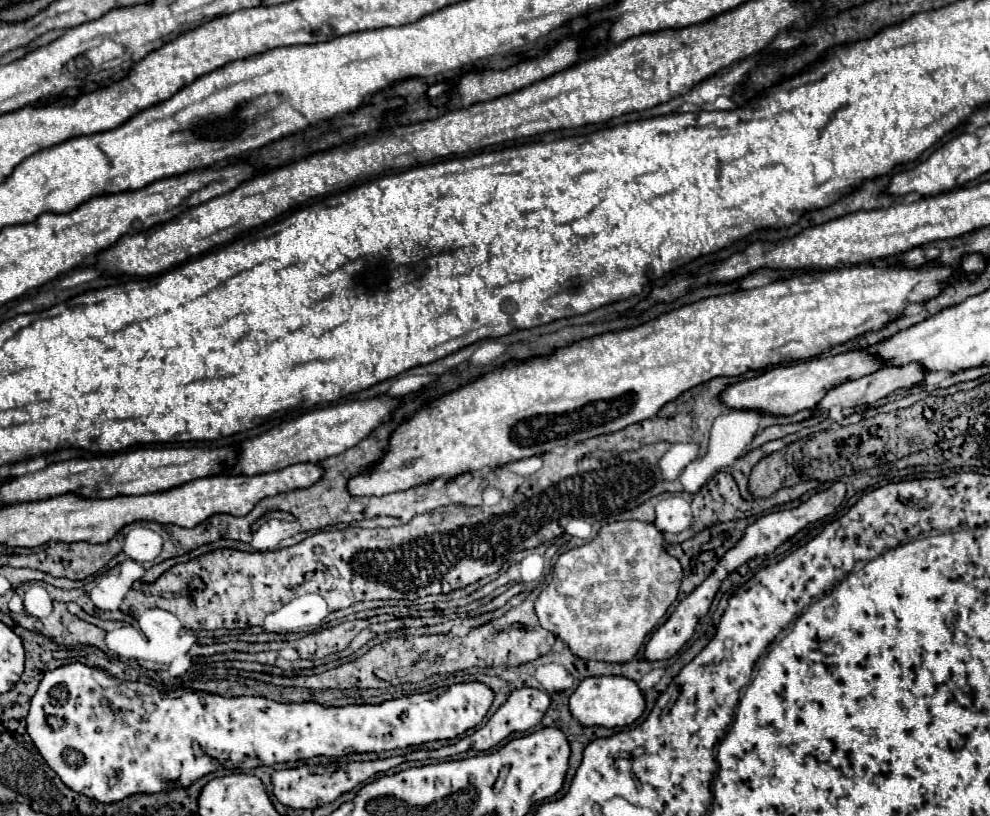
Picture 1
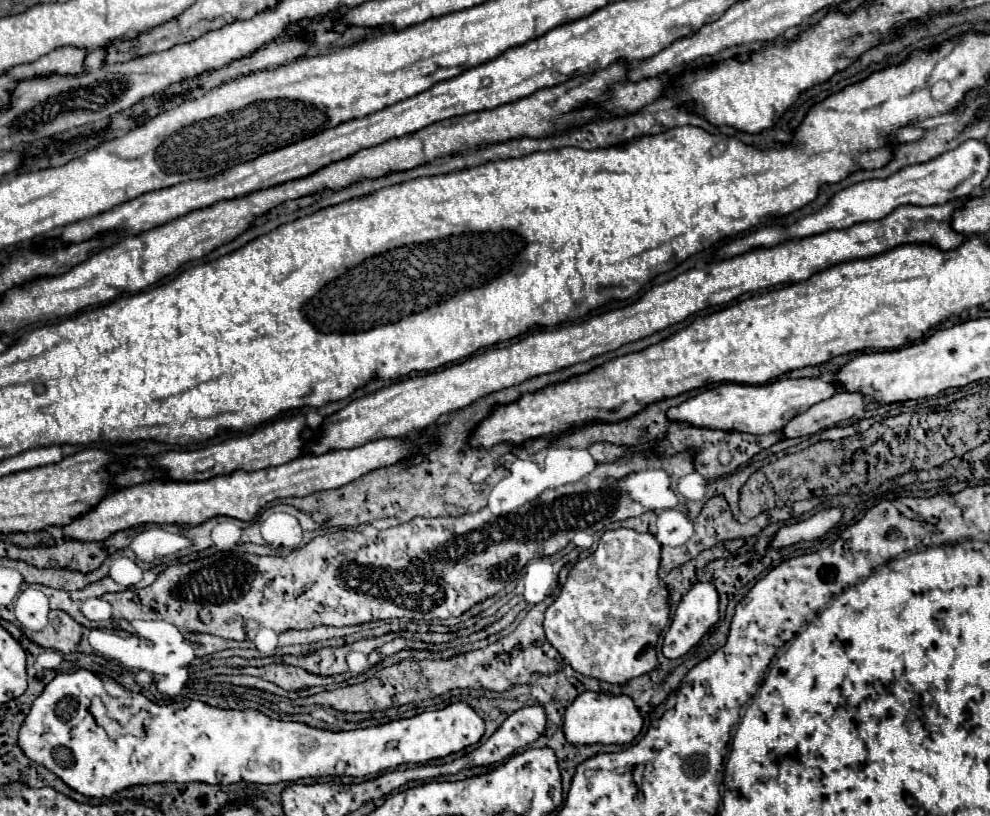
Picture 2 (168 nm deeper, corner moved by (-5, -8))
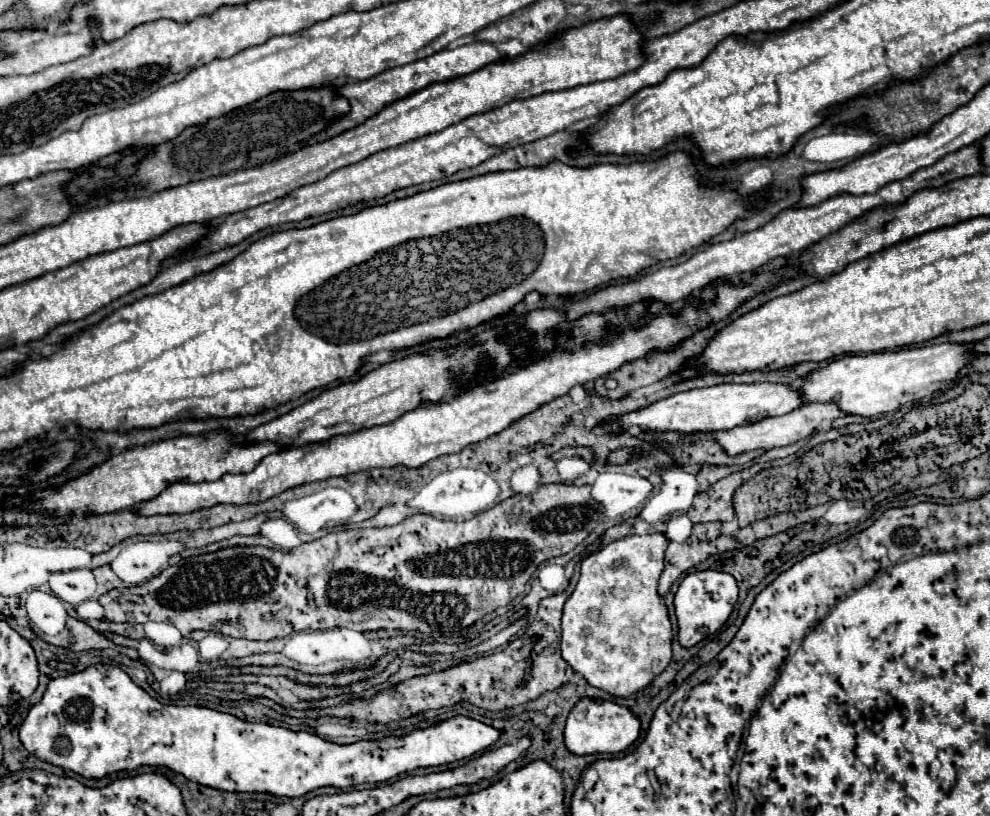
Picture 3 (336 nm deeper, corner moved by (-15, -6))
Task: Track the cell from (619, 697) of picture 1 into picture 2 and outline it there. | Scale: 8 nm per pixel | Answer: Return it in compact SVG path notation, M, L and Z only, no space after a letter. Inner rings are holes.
M584 691L578 695L564 711L564 737L568 743L580 747L580 745L624 745L630 743L642 729L642 717L634 705L634 701L626 695L606 695L606 693L592 693Z

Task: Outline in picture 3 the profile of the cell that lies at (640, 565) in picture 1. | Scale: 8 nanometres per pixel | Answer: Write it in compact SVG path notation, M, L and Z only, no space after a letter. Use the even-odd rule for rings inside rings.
M662 533L622 537L590 555L580 569L580 579L574 593L568 597L562 611L562 657L590 685L614 695L630 697L650 685L672 659L672 623L668 607L658 593L658 579L664 571L664 553L668 539Z

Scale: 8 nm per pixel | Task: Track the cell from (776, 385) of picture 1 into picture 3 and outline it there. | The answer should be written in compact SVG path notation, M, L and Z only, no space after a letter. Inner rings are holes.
M752 383L752 385L714 385L706 389L692 389L676 393L668 399L660 399L654 405L622 415L604 423L604 427L628 427L638 425L648 431L680 431L680 433L708 433L708 431L726 431L740 425L750 425L762 421L764 417L776 417L790 413L804 405L802 393L788 385L780 383Z

